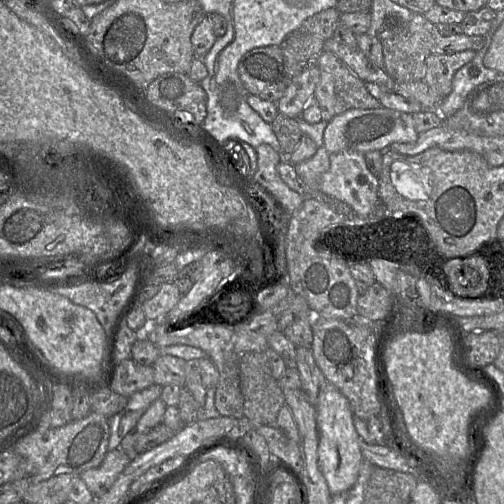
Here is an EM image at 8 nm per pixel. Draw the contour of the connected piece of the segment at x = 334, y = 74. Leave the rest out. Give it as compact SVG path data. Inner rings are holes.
M324 50L318 58L317 67L320 77L314 96L319 103L322 120L329 122L352 108L373 109L382 106L368 92L365 82L332 52Z

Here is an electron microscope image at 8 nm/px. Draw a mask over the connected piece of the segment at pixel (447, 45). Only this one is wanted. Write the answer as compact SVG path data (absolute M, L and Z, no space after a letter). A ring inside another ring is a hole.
M412 14L407 33L382 41L383 69L395 82L413 82L423 80L425 60L431 54L452 54L464 50L480 50L485 44L485 36L455 34L442 35L435 24L422 14Z

